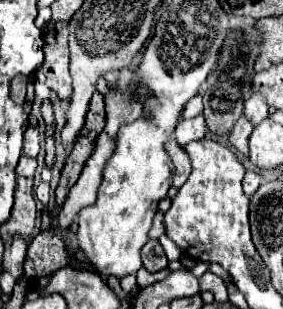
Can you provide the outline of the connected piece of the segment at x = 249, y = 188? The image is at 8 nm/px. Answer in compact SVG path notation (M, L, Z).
M247 171L245 173L245 179L243 179L243 191L251 197L261 185L261 175L257 171Z

